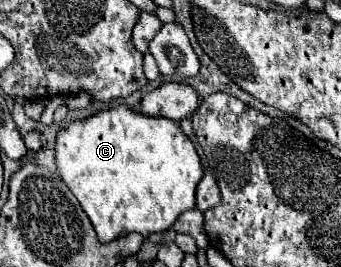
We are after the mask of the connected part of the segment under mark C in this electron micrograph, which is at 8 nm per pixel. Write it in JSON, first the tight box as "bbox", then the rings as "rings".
{"bbox":[55,105,203,243],"rings":[[[127,105],[103,109],[87,119],[73,119],[67,127],[61,127],[55,141],[55,163],[61,179],[77,197],[103,243],[133,231],[147,237],[149,233],[169,229],[183,211],[195,207],[195,187],[203,177],[199,155],[189,137],[183,135],[179,123],[167,117],[147,117]]]}

